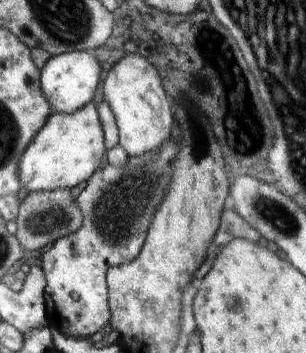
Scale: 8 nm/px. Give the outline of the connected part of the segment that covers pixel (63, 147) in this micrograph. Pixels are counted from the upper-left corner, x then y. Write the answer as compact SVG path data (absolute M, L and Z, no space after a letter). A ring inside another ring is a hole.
M90 100L76 113L56 113L49 115L44 127L28 143L18 163L18 181L20 187L31 192L54 191L54 189L72 189L88 181L94 171L104 164L104 131L98 118L96 103Z

